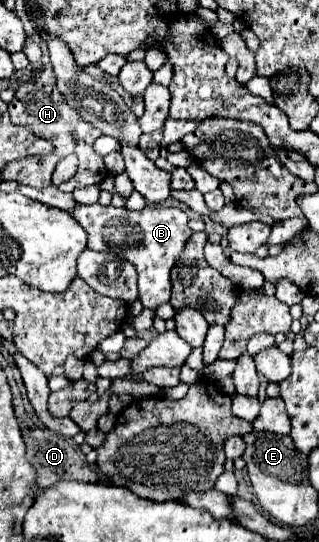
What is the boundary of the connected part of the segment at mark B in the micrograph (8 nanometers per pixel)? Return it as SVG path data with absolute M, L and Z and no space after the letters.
M77 204L71 216L89 234L87 240L89 250L121 254L125 260L135 264L139 272L139 300L145 308L153 310L169 302L171 294L169 272L173 268L173 262L177 260L177 254L181 254L185 240L193 234L187 226L187 214L183 210L145 206L139 212L131 212L127 208L115 208L115 206Z

